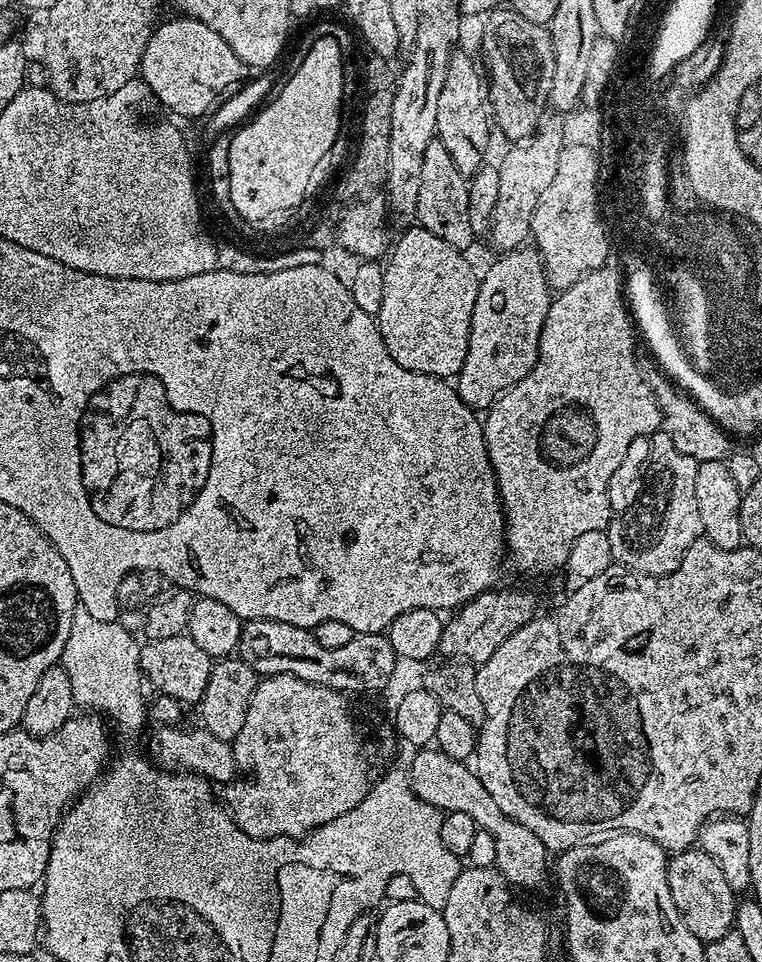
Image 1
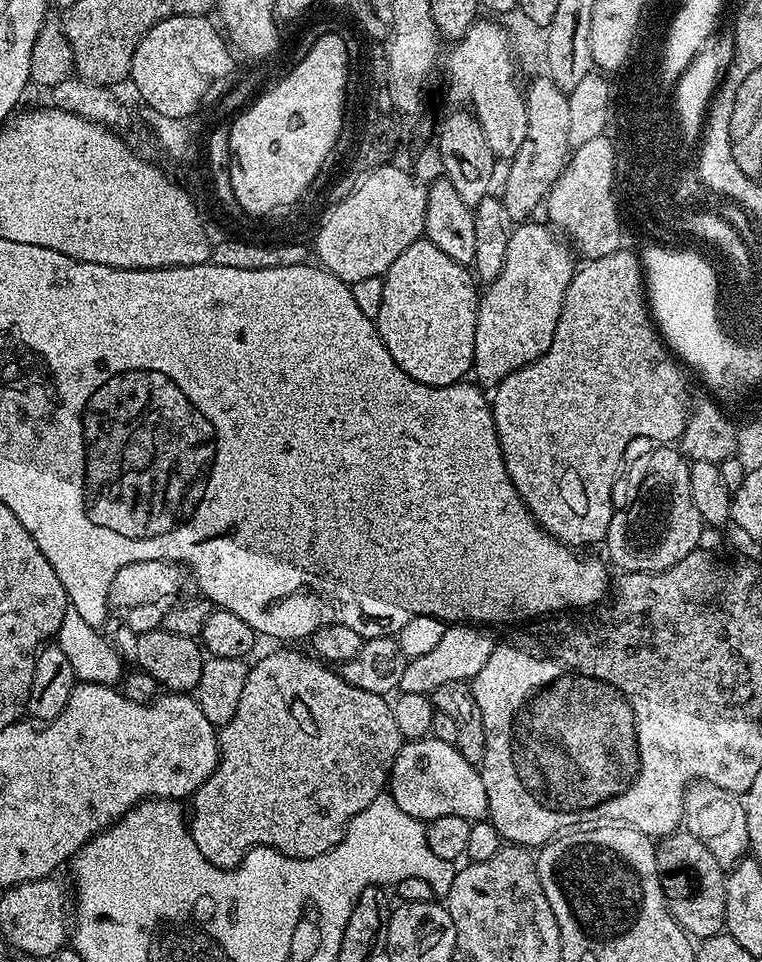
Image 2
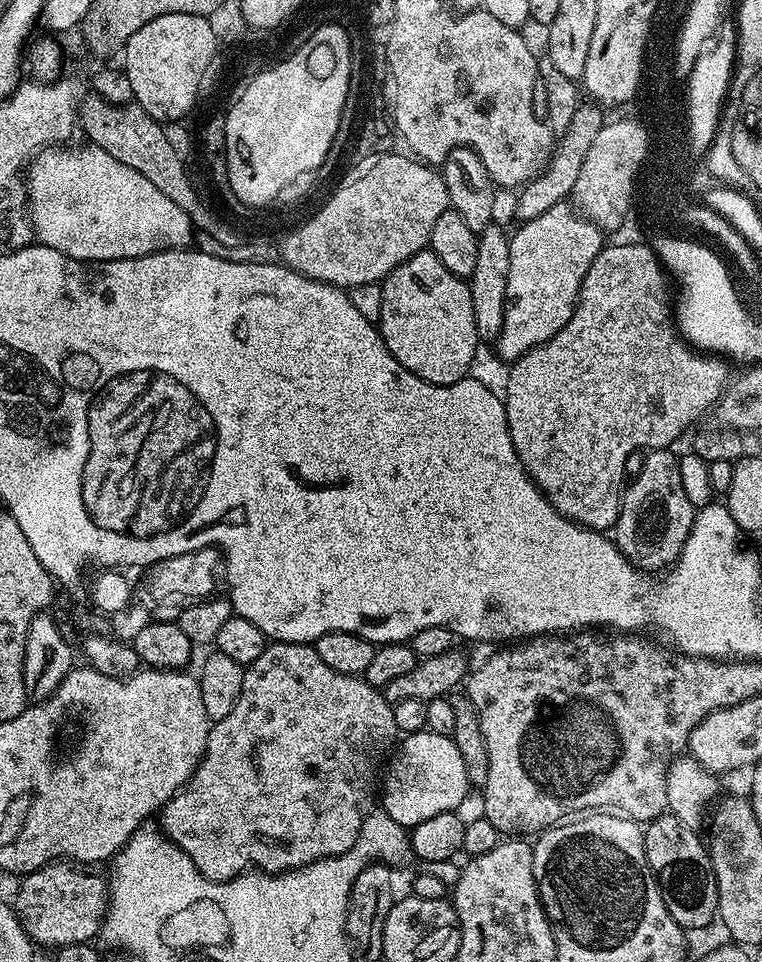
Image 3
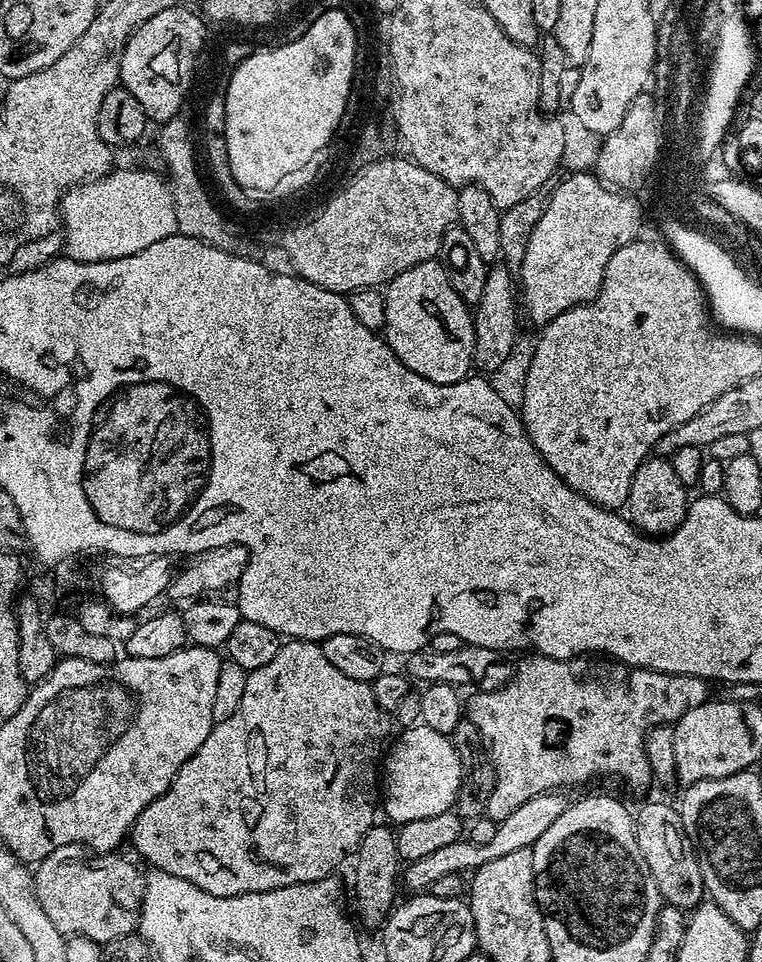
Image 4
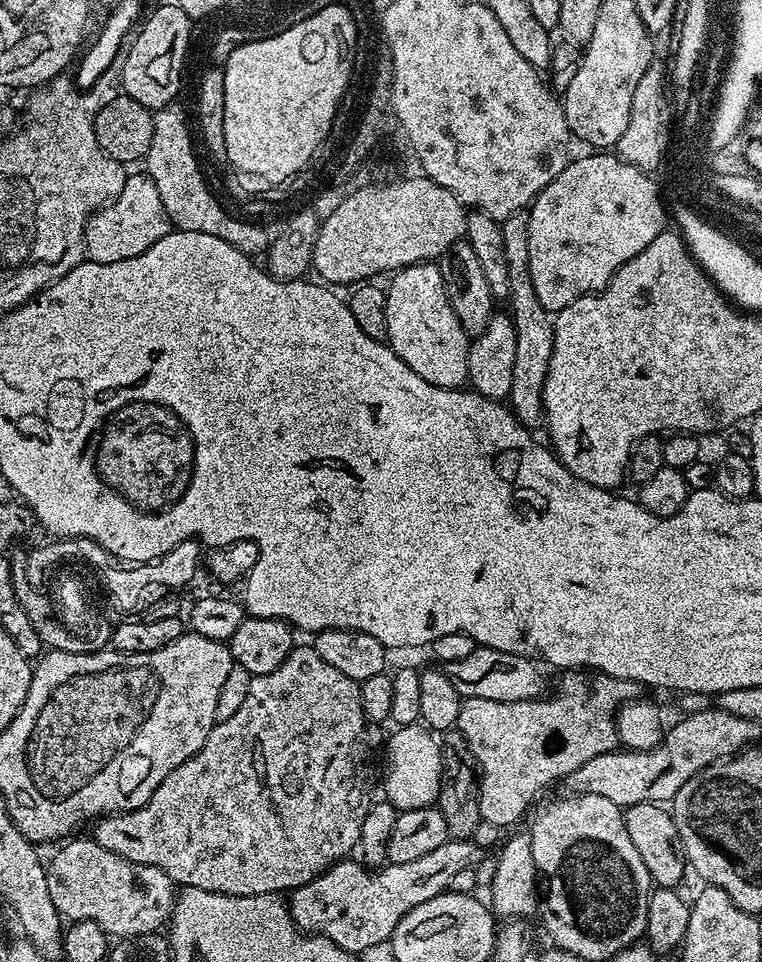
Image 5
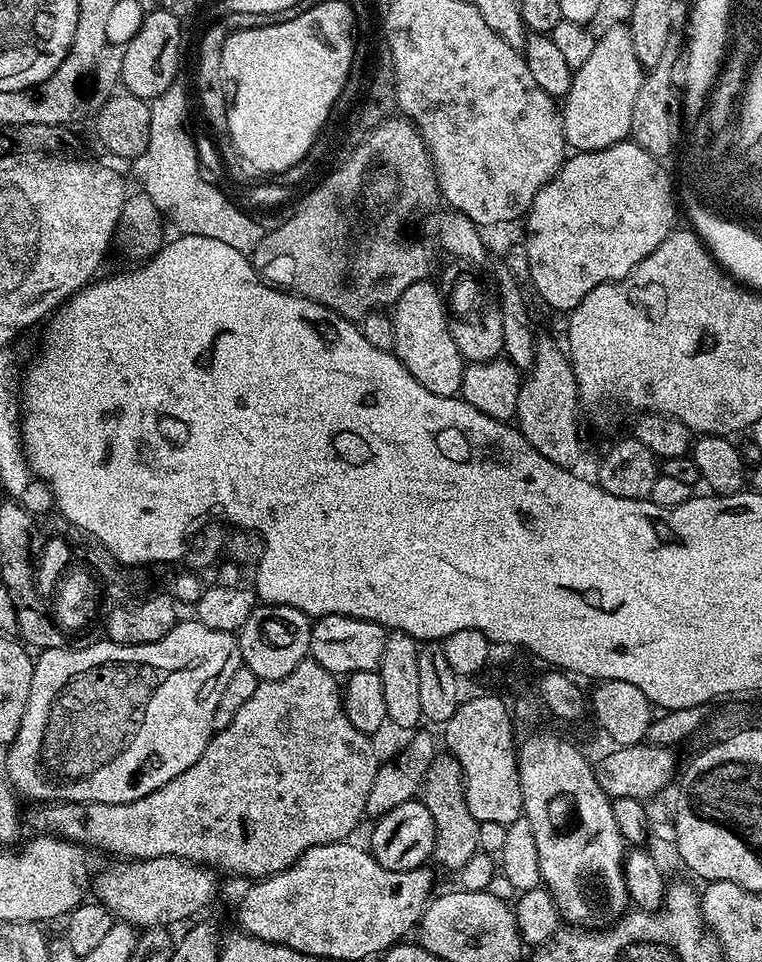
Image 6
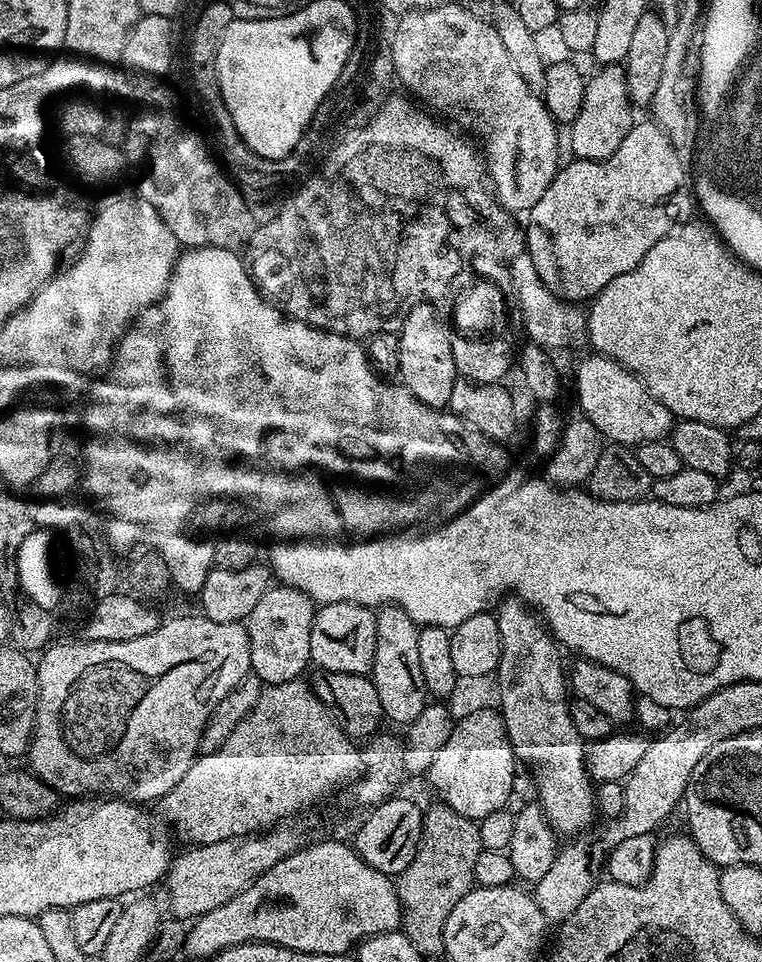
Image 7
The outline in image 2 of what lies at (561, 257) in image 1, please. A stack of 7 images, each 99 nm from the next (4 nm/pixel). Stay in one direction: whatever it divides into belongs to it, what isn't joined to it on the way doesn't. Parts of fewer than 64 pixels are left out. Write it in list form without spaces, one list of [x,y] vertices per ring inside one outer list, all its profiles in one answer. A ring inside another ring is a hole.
[[[607,135],[590,138],[590,142],[582,142],[582,146],[575,148],[569,155],[558,182],[554,182],[554,186],[548,192],[547,223],[563,233],[570,241],[571,247],[579,255],[580,252],[584,255],[585,261],[602,258],[616,251],[614,240],[617,230],[612,207],[611,170],[612,157],[617,151],[617,145],[609,140]]]

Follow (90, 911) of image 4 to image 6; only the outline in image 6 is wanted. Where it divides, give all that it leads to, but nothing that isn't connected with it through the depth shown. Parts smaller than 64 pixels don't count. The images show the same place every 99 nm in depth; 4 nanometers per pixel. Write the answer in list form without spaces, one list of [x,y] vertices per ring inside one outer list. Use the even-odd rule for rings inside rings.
[[[163,856],[162,858],[154,858],[153,860],[133,860],[131,862],[116,862],[116,865],[113,868],[108,868],[105,872],[100,873],[97,878],[95,875],[94,878],[94,888],[96,884],[96,896],[95,899],[99,901],[99,903],[104,904],[107,908],[112,911],[113,917],[117,921],[130,923],[134,925],[137,929],[143,930],[145,928],[163,928],[165,926],[173,926],[172,924],[180,924],[183,920],[191,921],[193,917],[192,915],[195,912],[200,912],[204,907],[207,906],[208,903],[211,902],[212,899],[216,896],[216,879],[218,879],[217,873],[212,871],[210,868],[197,865],[192,863],[189,860],[182,860],[180,858],[174,858],[173,856]]]

